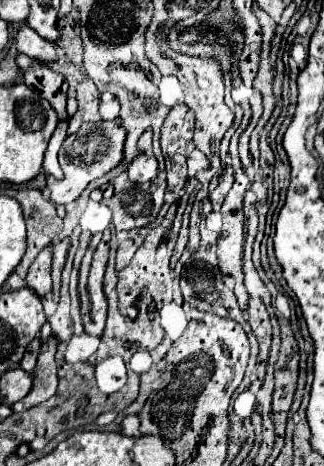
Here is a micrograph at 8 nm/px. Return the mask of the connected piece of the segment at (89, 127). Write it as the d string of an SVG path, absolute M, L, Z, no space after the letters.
M86 122L80 126L78 132L70 134L60 152L58 152L58 160L64 172L64 180L56 182L54 178L48 178L46 182L46 192L48 198L54 204L70 204L76 198L80 198L80 194L86 190L86 186L96 180L102 178L104 174L108 174L112 168L116 168L122 158L124 158L124 142L126 142L126 130L116 124L116 122Z

